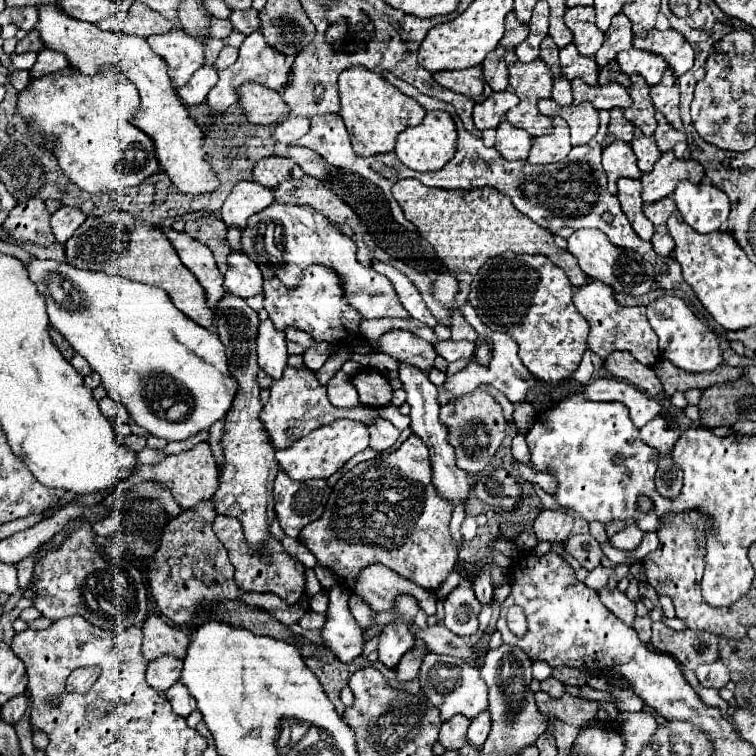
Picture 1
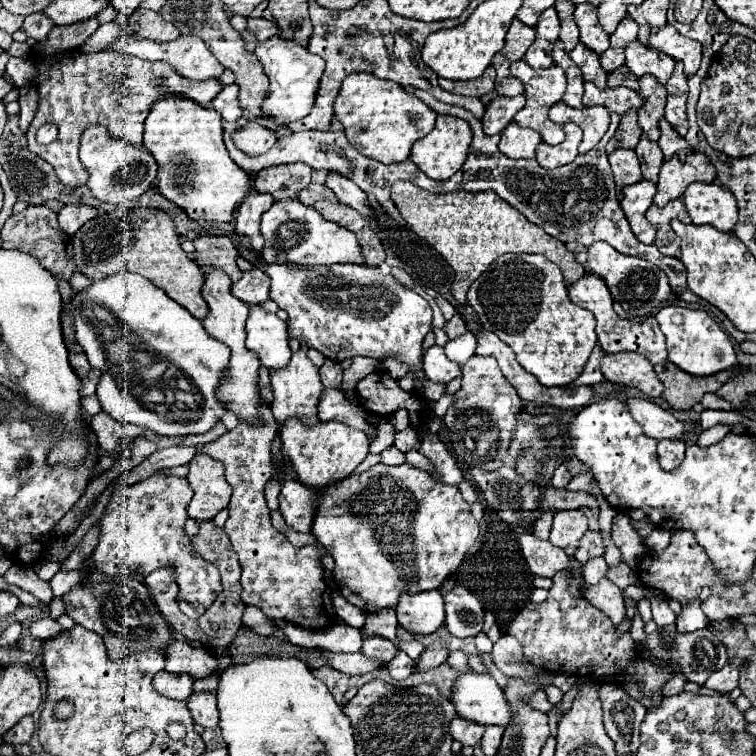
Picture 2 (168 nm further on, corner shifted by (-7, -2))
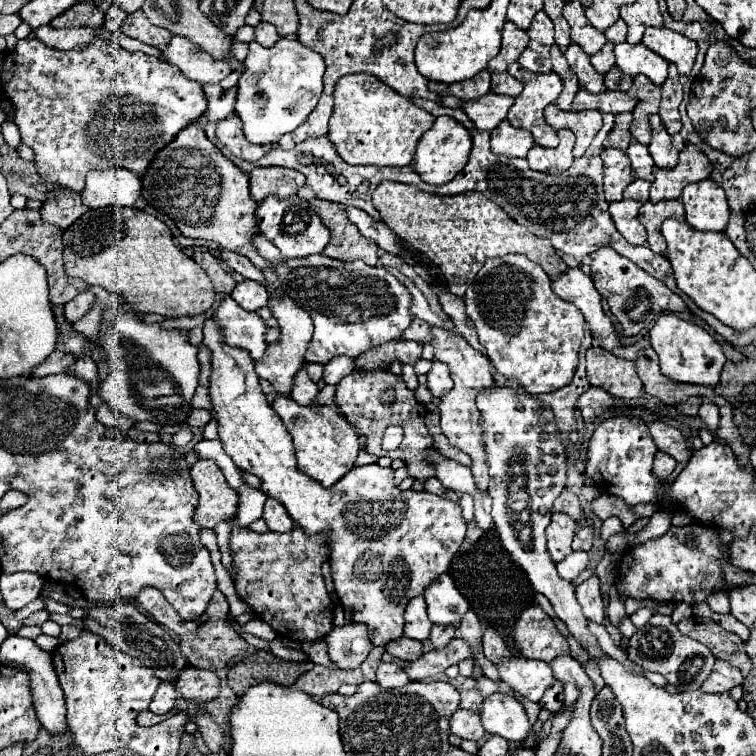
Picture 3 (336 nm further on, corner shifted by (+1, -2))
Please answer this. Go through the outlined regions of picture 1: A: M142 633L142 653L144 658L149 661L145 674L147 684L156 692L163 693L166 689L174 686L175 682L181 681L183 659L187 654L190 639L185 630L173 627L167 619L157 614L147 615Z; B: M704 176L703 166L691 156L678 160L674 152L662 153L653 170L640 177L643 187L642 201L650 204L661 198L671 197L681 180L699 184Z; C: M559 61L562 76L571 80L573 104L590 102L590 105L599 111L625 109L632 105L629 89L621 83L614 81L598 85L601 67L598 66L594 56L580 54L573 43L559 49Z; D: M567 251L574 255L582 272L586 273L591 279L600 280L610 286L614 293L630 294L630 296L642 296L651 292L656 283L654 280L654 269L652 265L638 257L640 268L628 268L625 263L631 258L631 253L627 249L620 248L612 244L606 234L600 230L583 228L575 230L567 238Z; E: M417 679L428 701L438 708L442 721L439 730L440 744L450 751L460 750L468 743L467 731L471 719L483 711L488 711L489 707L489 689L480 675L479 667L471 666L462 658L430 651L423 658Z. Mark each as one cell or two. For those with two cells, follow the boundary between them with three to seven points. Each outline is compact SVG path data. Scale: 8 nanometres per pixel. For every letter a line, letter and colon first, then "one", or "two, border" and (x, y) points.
A: two, border (182, 660), (173, 655), (164, 654), (149, 661)
B: one
C: two, border (571, 81), (574, 78), (580, 78), (590, 85), (597, 85)
D: one
E: two, border (470, 719), (461, 713), (455, 713), (442, 721)

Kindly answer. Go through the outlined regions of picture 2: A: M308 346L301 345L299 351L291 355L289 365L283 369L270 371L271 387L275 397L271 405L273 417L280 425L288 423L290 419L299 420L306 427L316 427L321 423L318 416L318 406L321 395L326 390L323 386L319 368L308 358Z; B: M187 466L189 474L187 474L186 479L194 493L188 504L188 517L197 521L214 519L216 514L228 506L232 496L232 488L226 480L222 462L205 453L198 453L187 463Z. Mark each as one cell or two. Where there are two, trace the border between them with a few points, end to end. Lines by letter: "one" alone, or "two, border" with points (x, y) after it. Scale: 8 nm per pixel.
A: one
B: one

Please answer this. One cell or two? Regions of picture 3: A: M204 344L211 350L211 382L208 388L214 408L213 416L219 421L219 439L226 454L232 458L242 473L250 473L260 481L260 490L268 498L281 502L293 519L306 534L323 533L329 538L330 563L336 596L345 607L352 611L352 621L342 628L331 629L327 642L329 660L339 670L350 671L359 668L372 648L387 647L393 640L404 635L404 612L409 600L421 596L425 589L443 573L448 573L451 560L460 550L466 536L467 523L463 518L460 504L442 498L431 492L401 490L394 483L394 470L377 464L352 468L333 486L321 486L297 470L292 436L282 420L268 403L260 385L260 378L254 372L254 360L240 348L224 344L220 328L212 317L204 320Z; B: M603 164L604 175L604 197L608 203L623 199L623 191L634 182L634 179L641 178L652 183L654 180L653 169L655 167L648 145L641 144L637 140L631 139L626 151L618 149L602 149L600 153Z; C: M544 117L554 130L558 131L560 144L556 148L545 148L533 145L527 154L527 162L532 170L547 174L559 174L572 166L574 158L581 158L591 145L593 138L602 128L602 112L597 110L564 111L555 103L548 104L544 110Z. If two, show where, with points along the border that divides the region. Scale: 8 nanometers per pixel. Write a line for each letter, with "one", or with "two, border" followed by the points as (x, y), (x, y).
A: two, border (354, 623), (359, 622), (364, 625), (367, 629), (369, 641), (374, 646)
B: two, border (626, 151), (630, 170), (634, 178)
C: two, border (557, 130), (567, 128), (575, 136), (575, 143), (571, 151), (574, 157)

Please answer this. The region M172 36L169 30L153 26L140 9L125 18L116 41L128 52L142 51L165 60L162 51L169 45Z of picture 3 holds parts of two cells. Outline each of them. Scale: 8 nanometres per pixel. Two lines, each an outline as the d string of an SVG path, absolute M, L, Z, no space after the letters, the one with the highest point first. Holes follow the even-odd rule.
M141 9L136 10L136 12L129 14L125 18L119 34L134 38L139 42L143 42L143 44L153 46L159 51L165 50L166 45L169 45L169 41L174 36L169 33L169 30L153 26Z
M118 34L116 36L116 41L120 44L119 46L121 46L123 50L127 50L128 52L142 51L146 54L157 56L158 58L161 58L161 60L165 60L165 58L163 58L162 51L159 51L157 48L149 46L148 44L143 44L143 42L139 42L134 38L129 38L123 34Z

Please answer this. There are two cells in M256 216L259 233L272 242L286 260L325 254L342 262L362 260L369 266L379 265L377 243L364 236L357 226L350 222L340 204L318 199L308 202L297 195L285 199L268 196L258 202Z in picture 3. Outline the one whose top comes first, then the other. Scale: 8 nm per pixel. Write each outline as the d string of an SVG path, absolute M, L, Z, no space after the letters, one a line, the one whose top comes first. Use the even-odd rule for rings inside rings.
M297 195L285 199L280 199L278 196L268 196L258 202L256 216L259 233L263 234L266 240L272 242L286 260L322 254L329 242L329 228L311 209L308 201Z
M312 199L308 203L330 230L330 239L322 254L342 262L362 260L369 266L379 265L377 243L364 236L350 222L344 207L318 199Z

